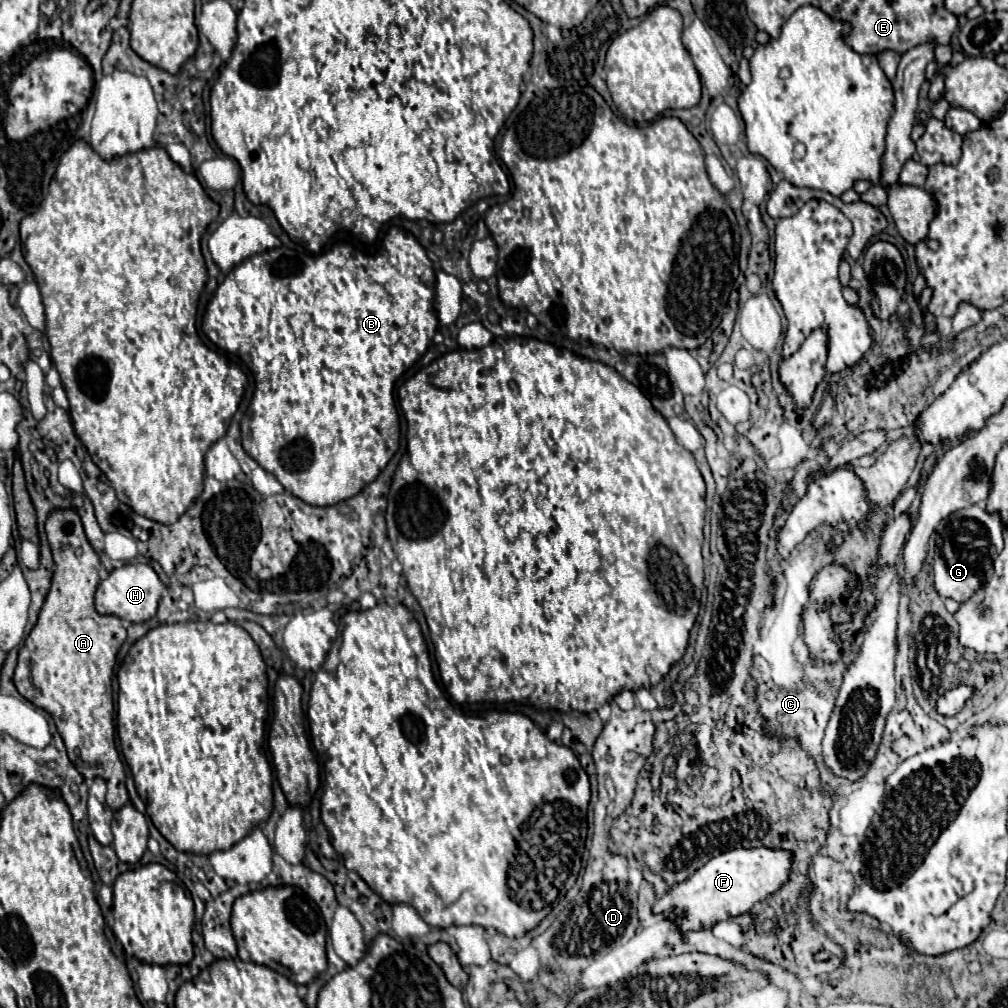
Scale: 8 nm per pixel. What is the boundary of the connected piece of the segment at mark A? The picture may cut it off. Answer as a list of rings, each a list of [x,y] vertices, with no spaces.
[[[54,509],[46,519],[46,537],[54,557],[52,585],[38,623],[20,649],[14,685],[24,699],[52,715],[74,767],[86,779],[102,777],[106,781],[106,803],[116,811],[128,803],[128,791],[114,741],[112,667],[126,639],[126,627],[120,617],[100,615],[94,609],[100,557],[84,533],[78,511]]]

